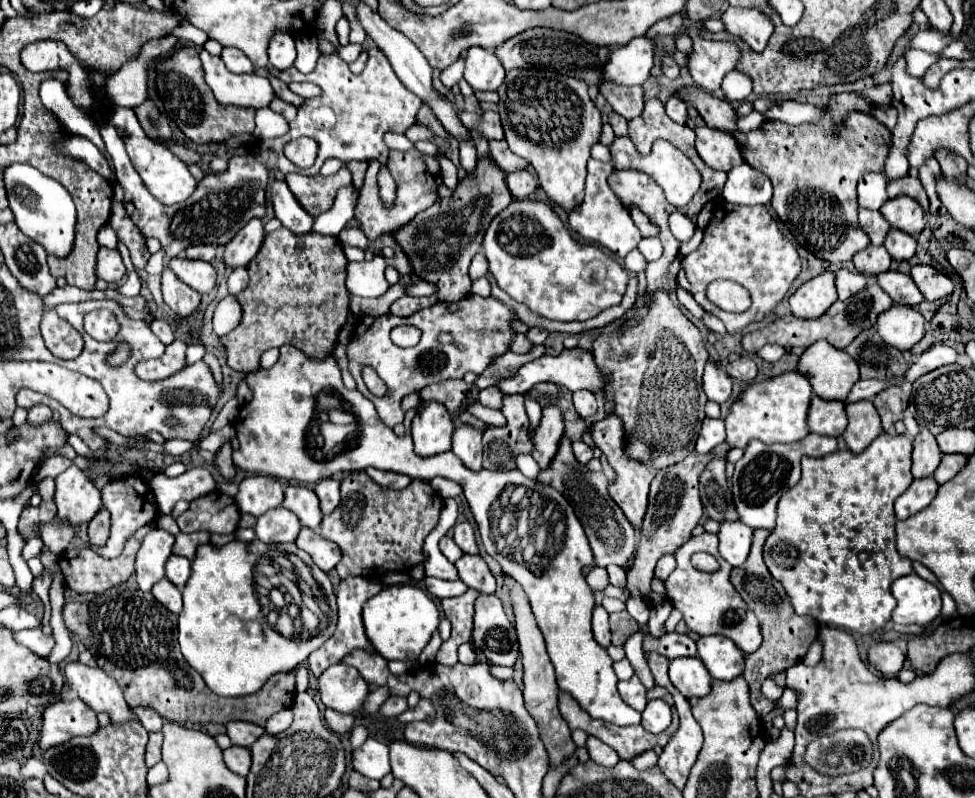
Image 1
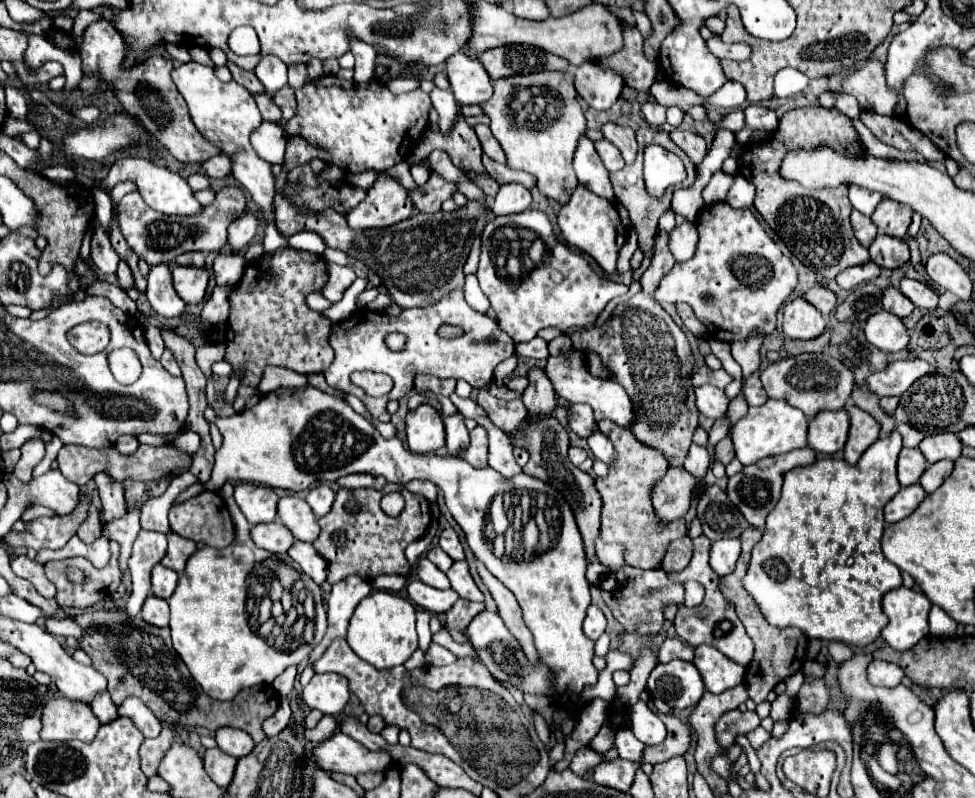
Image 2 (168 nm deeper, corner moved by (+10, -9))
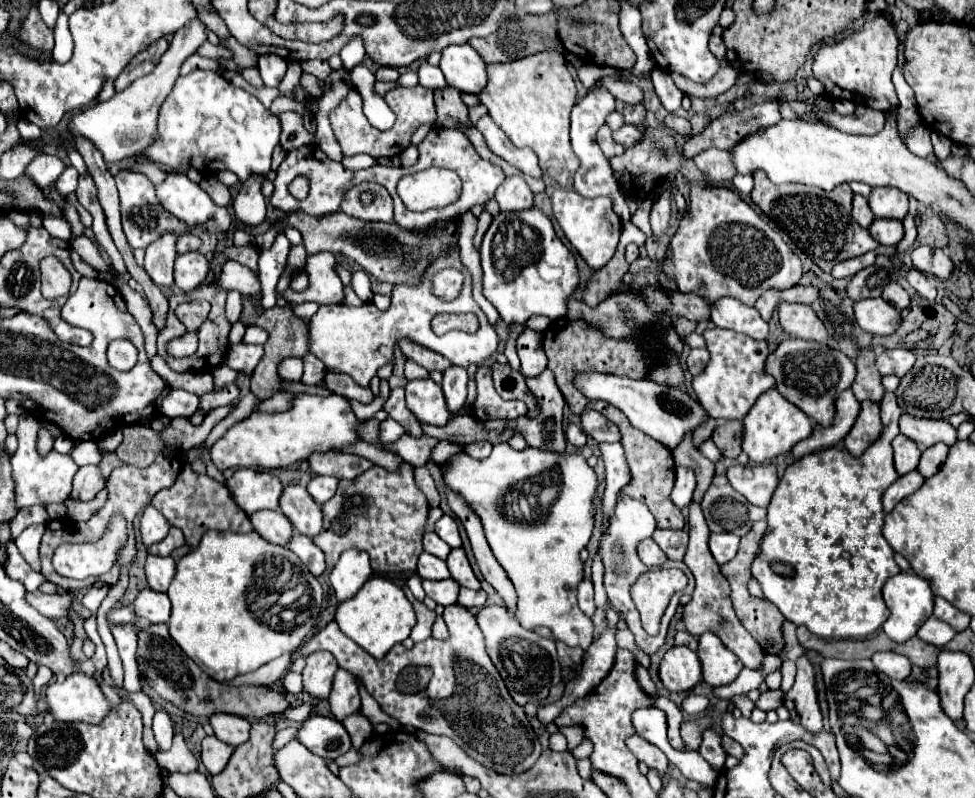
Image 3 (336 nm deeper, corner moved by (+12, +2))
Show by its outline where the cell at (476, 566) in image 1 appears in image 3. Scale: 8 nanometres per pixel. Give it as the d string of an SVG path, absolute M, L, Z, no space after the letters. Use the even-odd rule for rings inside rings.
M453 549L447 557L447 567L451 571L451 577L461 585L461 587L469 587L469 589L481 589L469 561L463 549Z

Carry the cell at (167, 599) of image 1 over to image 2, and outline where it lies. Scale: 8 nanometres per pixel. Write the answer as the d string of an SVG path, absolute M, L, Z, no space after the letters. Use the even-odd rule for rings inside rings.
M149 596L141 608L141 618L151 624L151 626L157 626L157 628L163 628L163 626L169 626L169 604L167 600L161 600L161 598L153 598Z

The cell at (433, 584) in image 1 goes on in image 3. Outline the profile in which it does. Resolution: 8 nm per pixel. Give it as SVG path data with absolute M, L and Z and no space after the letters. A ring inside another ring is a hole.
M421 579L425 593L439 605L447 607L457 603L457 595L459 595L459 585L453 579L441 579L441 581L429 581L429 579Z

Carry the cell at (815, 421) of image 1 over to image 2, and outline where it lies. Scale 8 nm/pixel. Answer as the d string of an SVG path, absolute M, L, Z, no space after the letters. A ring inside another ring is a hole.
M847 410L823 412L809 422L807 446L817 454L835 454L843 450L849 434L849 414Z

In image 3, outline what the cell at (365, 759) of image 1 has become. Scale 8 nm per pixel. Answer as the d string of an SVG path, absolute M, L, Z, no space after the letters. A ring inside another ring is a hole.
M309 717L299 727L297 737L311 753L321 755L323 759L337 759L339 755L351 749L351 737L345 731L343 723L333 717Z

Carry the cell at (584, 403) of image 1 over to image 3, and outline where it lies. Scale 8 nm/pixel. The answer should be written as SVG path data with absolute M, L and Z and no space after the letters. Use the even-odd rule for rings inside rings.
M583 409L581 413L581 429L591 435L597 443L603 443L603 441L619 441L621 435L619 435L619 429L617 425L613 425L607 417L603 417L599 411L595 409Z

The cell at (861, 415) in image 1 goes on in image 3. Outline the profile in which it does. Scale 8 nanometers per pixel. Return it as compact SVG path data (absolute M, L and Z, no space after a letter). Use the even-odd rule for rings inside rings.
M871 401L861 403L861 413L853 425L853 429L845 437L845 447L851 455L859 457L881 433L879 405Z

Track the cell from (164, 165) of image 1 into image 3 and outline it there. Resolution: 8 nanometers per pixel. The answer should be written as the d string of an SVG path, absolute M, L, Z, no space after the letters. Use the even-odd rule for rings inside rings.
M169 171L163 179L163 183L155 185L155 193L159 203L177 219L189 223L189 225L197 225L203 231L227 231L231 225L231 215L225 207L219 207L211 201L211 197L197 185L193 183L185 173L181 171Z

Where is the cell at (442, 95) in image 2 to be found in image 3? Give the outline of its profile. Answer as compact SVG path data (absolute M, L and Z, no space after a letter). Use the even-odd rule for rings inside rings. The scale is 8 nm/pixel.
M423 61L421 67L419 67L419 83L423 87L431 87L433 91L435 89L443 89L447 85L445 83L445 77L443 77L443 71L439 67L429 65L427 61Z

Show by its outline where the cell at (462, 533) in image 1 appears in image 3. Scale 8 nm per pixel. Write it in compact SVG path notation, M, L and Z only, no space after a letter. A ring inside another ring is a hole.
M443 515L437 525L435 525L435 533L449 545L449 547L461 547L461 537L459 537L459 529L457 529L457 523L453 517L449 515Z

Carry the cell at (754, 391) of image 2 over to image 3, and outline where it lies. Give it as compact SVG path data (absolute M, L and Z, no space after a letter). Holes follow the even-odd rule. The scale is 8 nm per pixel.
M711 327L703 333L711 361L705 371L693 377L693 389L699 403L713 419L743 419L757 397L773 387L775 379L765 373L765 359L769 355L765 341L755 341L743 333Z

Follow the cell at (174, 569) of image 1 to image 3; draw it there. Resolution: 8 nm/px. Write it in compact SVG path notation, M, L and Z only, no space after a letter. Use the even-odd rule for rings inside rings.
M147 555L145 575L147 575L147 583L149 583L149 587L153 591L165 593L169 583L173 581L173 575L175 575L175 561L173 561L173 557Z

